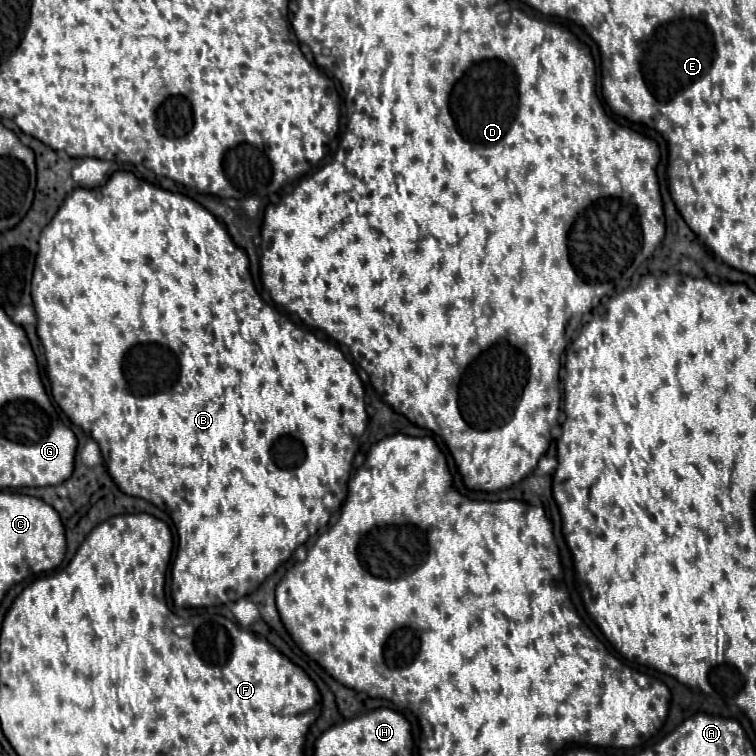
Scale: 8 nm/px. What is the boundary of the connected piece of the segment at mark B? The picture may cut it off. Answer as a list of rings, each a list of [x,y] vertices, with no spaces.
[[[114,172],[106,184],[96,188],[76,188],[42,230],[38,244],[40,252],[32,276],[32,300],[38,316],[36,330],[46,350],[46,372],[52,384],[52,396],[66,416],[88,430],[98,442],[118,488],[124,494],[144,498],[168,510],[174,520],[178,528],[178,552],[172,566],[174,604],[198,608],[248,596],[292,556],[296,538],[298,544],[304,544],[330,522],[330,516],[338,512],[346,498],[358,438],[364,434],[368,422],[364,386],[356,368],[336,344],[296,326],[286,314],[260,298],[250,278],[246,252],[232,242],[226,226],[212,212],[196,200],[148,184],[132,172]]]

